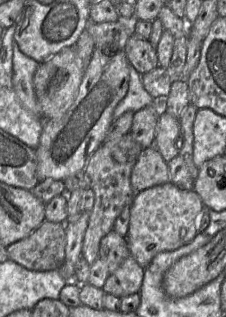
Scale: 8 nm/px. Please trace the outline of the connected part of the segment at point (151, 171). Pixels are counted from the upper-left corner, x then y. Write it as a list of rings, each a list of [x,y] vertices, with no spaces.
[[[154,146],[144,148],[140,152],[130,181],[137,192],[170,182],[168,164]]]

